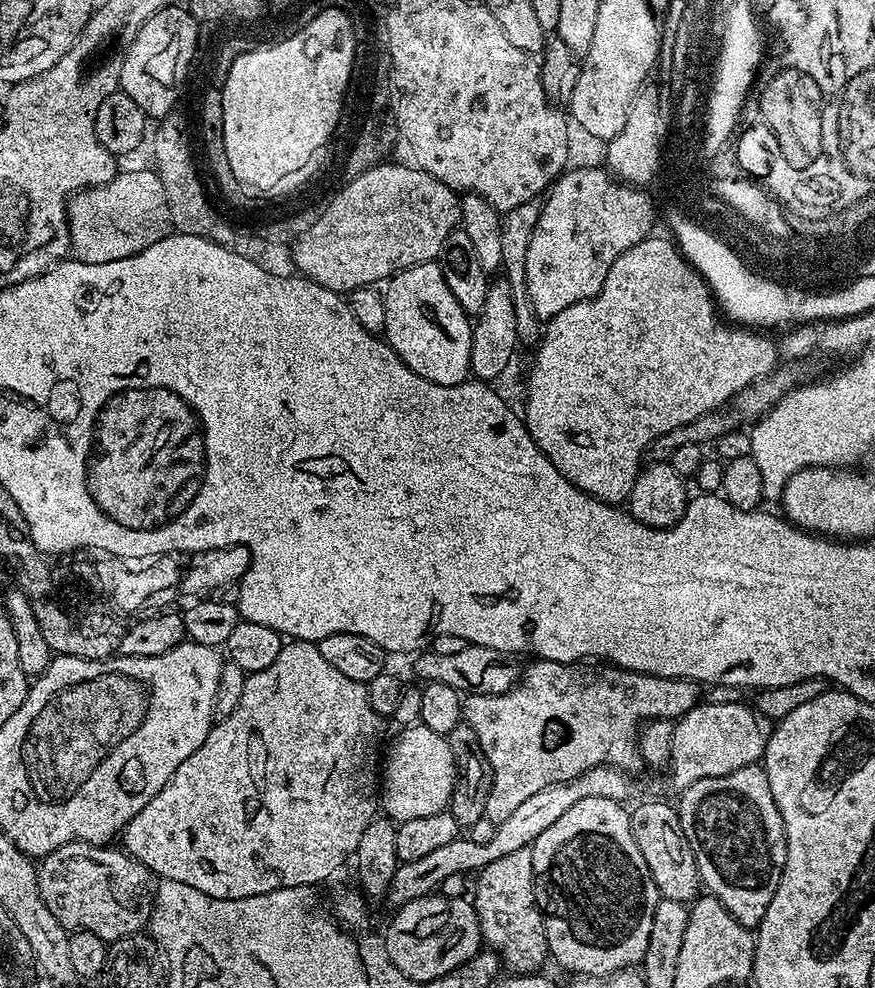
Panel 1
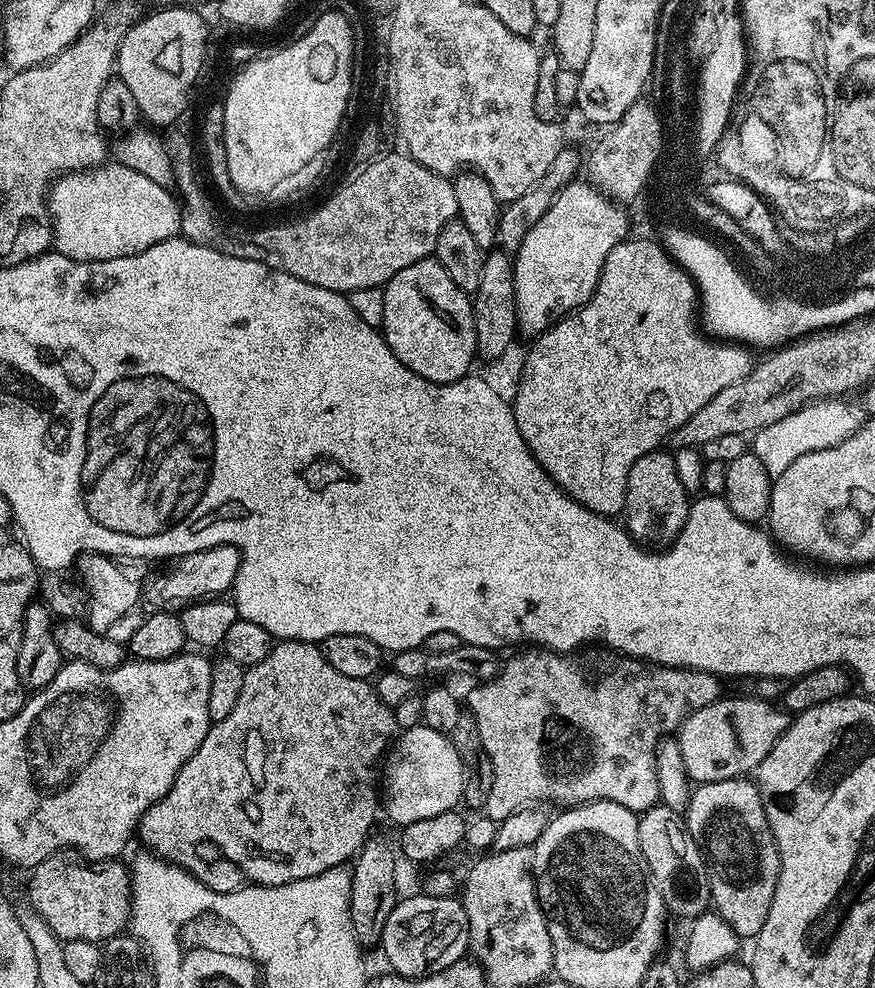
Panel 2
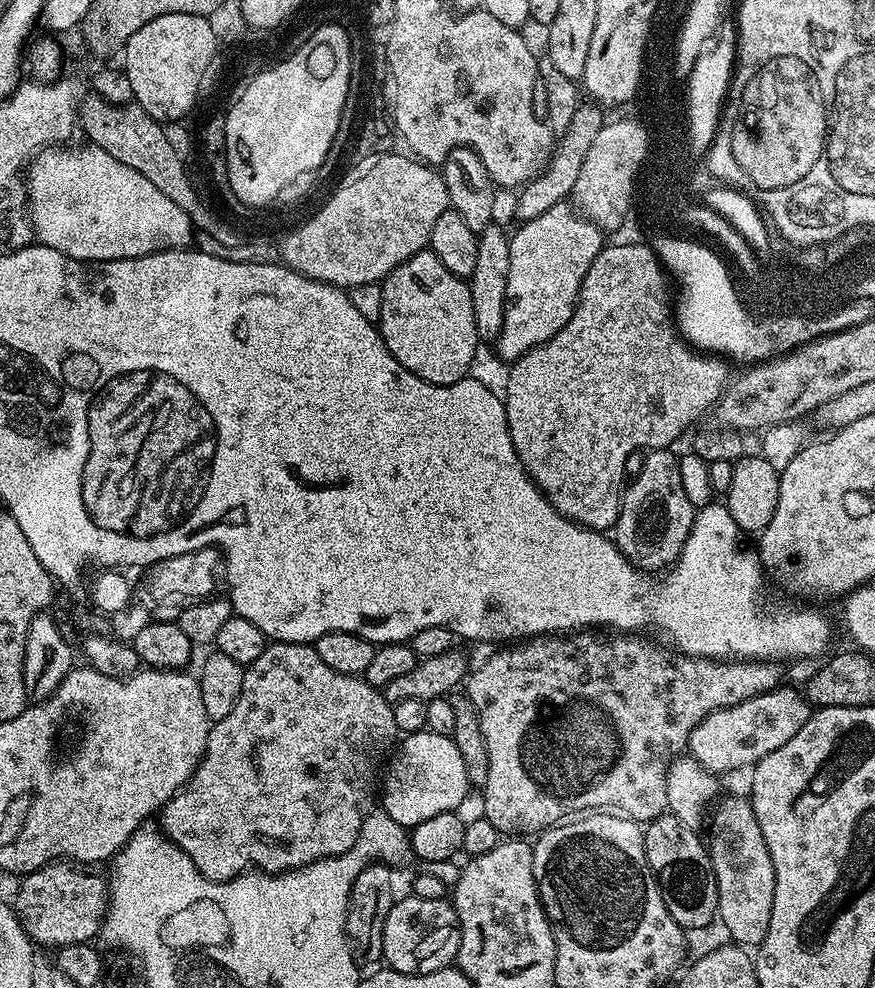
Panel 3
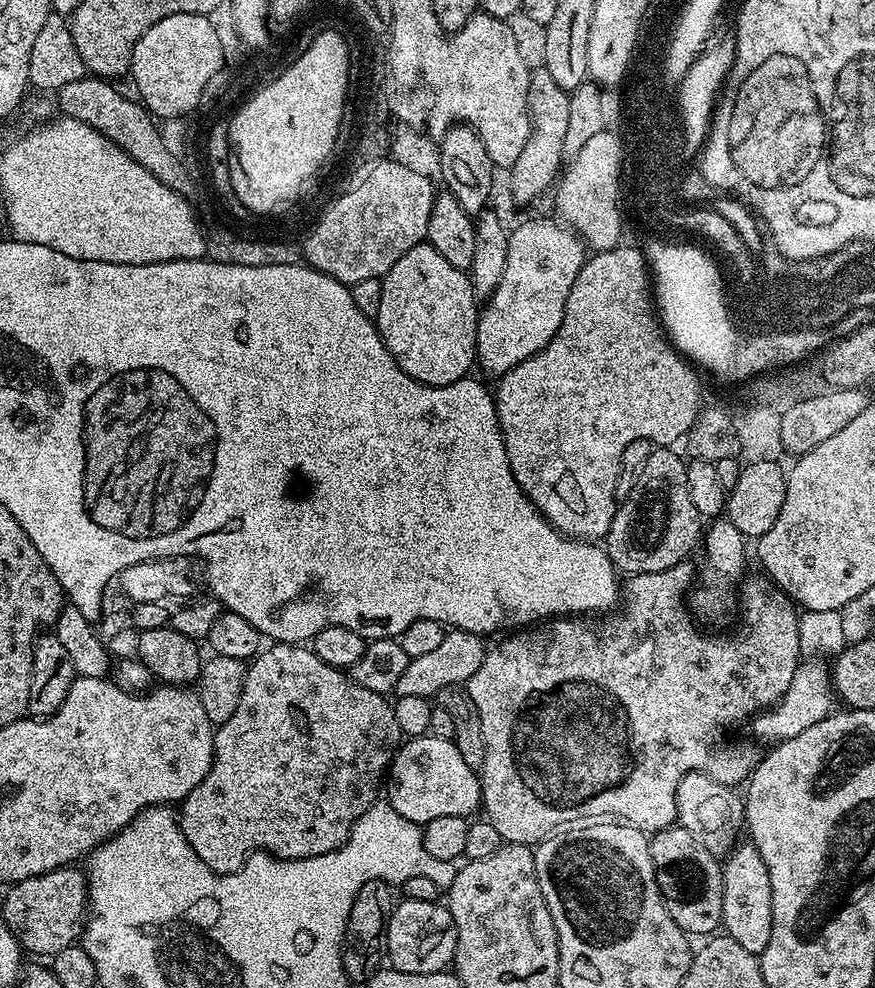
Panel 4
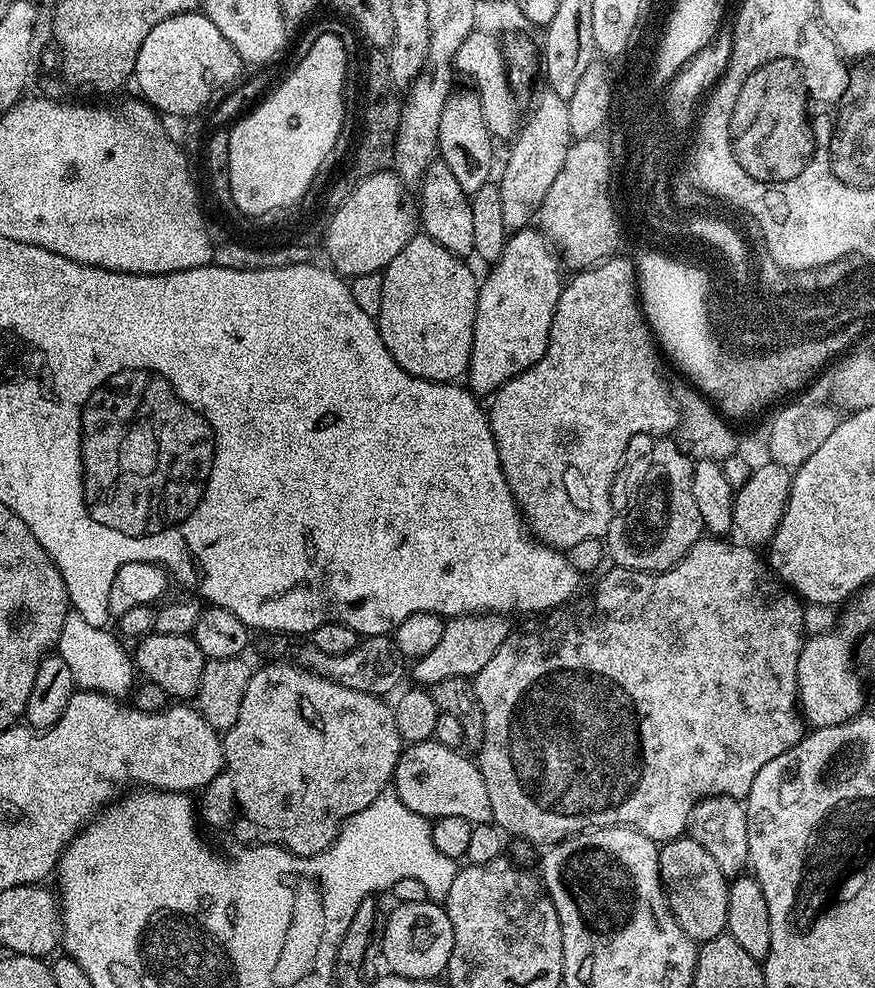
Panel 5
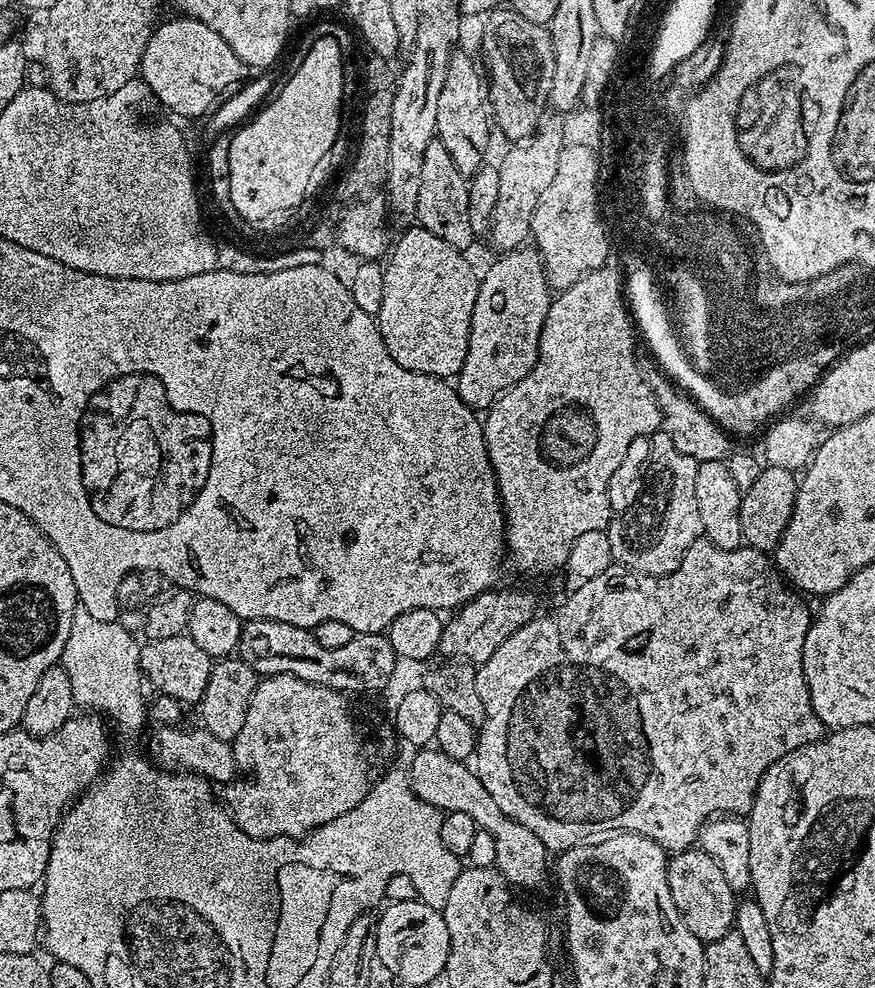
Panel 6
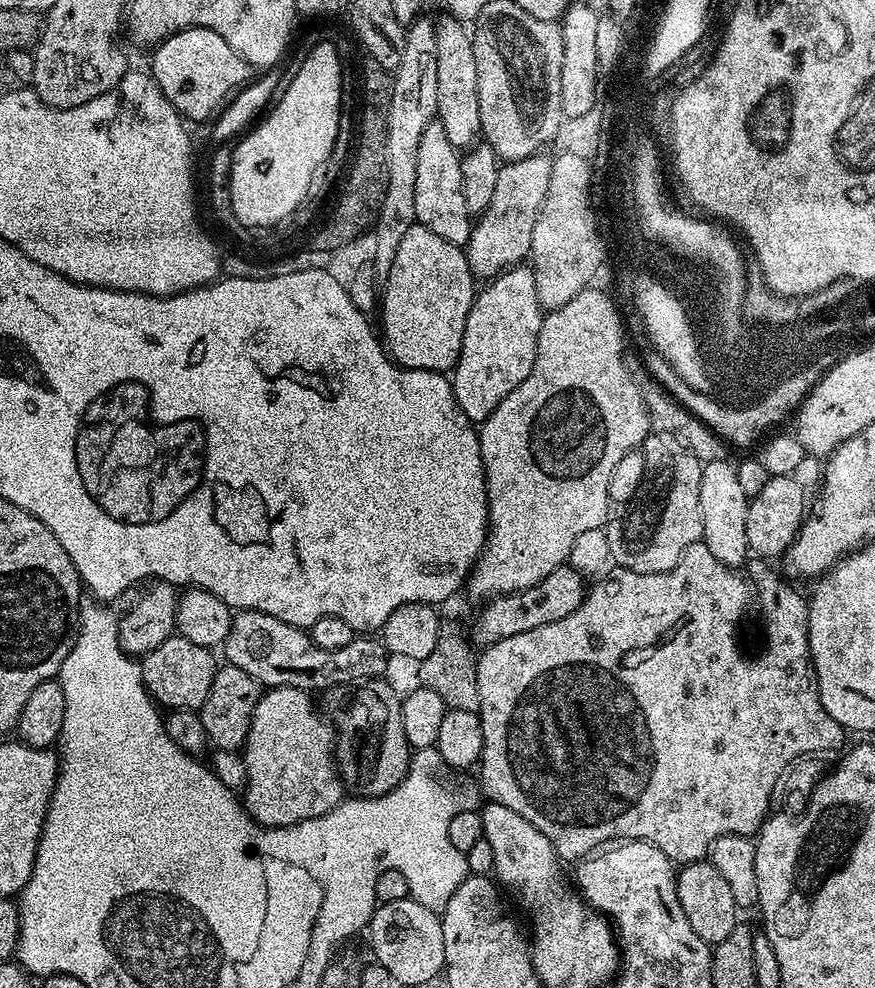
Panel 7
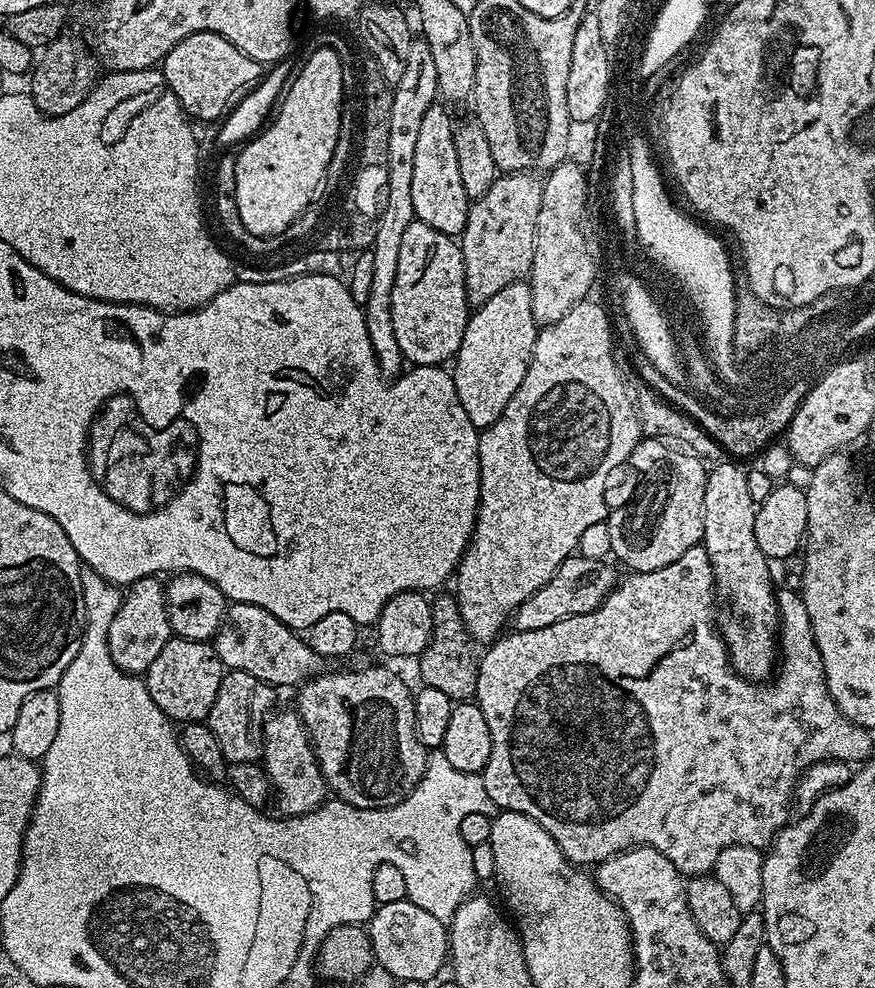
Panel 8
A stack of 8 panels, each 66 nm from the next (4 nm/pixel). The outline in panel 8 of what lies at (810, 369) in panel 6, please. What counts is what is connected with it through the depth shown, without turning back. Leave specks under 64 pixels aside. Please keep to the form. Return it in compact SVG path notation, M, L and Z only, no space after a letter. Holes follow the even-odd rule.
M637 359L634 365L635 371L638 373L640 380L646 382L646 386L650 386L660 397L670 406L674 406L682 414L686 414L694 422L698 422L698 426L702 430L706 430L706 434L710 434L710 438L714 438L714 442L718 442L718 446L724 449L725 453L732 458L740 458L736 456L752 456L761 450L768 448L777 438L776 435L783 433L787 429L788 423L794 418L794 414L798 410L799 404L796 403L796 396L800 396L800 392L788 392L788 396L784 396L784 400L780 400L780 408L776 408L776 412L768 413L766 417L754 420L720 420L716 416L708 415L708 412L701 411L700 405L696 401L685 396L685 391L681 385L672 384L662 376L646 359Z

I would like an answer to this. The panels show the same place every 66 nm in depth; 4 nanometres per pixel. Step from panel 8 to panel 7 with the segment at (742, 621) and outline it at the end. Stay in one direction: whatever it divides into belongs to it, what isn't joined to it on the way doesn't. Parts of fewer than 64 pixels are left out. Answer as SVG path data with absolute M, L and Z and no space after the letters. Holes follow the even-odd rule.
M731 459L710 462L702 467L702 482L698 490L698 502L702 514L704 535L702 542L718 558L718 562L729 566L740 566L744 552L749 551L746 542L746 510L749 498L738 483L737 465Z

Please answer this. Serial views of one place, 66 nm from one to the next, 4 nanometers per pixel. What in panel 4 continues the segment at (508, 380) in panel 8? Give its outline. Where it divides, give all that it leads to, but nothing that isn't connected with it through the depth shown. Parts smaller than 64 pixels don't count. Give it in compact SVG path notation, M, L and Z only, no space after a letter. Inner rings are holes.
M524 220L515 229L514 227L508 233L508 249L506 250L506 270L502 274L502 282L498 282L498 286L494 290L492 296L487 297L485 306L479 313L476 322L476 359L475 363L480 364L489 372L493 378L505 376L514 366L518 366L518 362L526 362L526 358L530 358L534 354L538 354L543 350L549 342L554 338L554 334L558 330L558 326L562 326L562 318L566 311L566 298L570 298L570 290L574 286L574 278L582 270L586 259L586 245L579 232L573 232L571 228L563 223L552 220Z

